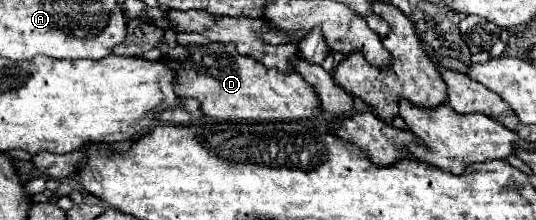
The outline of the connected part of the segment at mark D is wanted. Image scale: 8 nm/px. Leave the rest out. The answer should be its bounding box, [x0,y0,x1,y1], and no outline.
[155,33,319,121]

